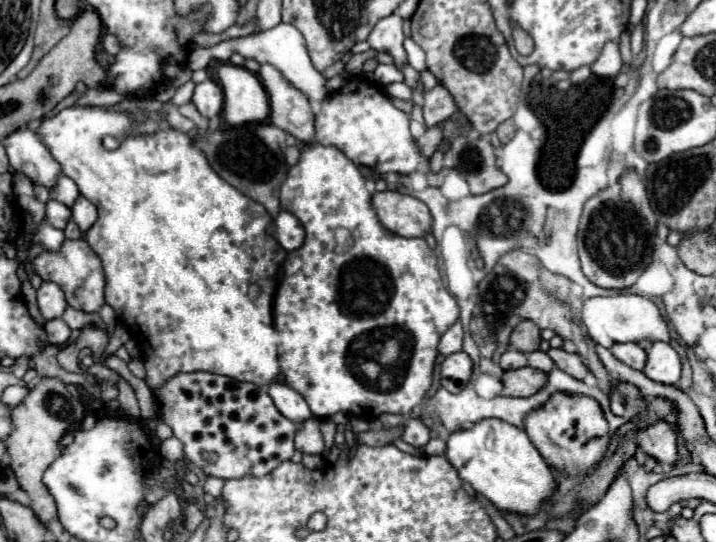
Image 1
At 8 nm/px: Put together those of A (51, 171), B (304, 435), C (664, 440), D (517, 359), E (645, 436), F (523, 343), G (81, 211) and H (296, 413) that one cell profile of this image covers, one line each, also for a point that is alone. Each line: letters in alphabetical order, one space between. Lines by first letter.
A
B
C E
D
F
G
H

